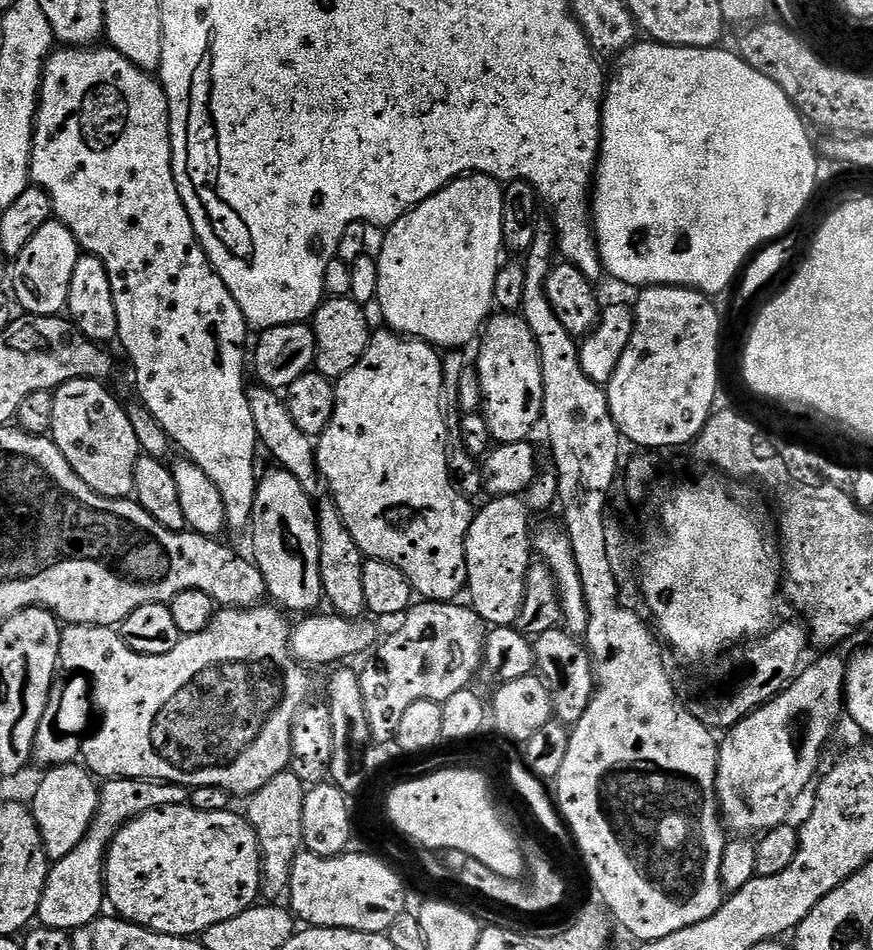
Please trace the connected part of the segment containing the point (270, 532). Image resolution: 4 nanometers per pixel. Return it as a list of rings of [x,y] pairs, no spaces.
[[[283,470],[275,471],[268,472],[265,476],[263,473],[256,485],[256,501],[250,525],[250,533],[252,532],[250,556],[266,582],[267,595],[273,596],[277,600],[273,601],[281,609],[287,610],[289,613],[312,614],[319,609],[316,607],[324,600],[324,587],[320,573],[320,535],[316,525],[317,509],[314,507],[313,499],[306,494],[298,480],[294,478],[294,474]]]

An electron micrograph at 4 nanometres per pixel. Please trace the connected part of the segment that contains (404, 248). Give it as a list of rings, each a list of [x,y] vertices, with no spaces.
[[[462,176],[450,182],[438,194],[430,197],[426,203],[420,204],[408,212],[400,221],[383,233],[384,241],[380,244],[380,261],[376,264],[376,300],[380,303],[380,312],[389,329],[402,336],[427,340],[429,344],[440,350],[464,350],[472,339],[475,341],[481,335],[494,312],[495,279],[502,267],[500,255],[505,255],[504,235],[502,234],[502,214],[504,213],[504,189],[501,181],[489,176]]]

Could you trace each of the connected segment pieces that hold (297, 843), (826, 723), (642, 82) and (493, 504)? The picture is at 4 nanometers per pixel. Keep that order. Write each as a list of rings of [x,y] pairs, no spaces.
[[[291,770],[274,774],[262,790],[247,797],[249,826],[258,834],[260,843],[260,874],[262,877],[262,896],[265,901],[276,902],[288,891],[290,874],[294,862],[304,848],[302,834],[302,810],[306,806],[306,786]]]
[[[824,654],[817,664],[809,663],[807,667],[801,671],[796,677],[794,683],[788,687],[787,692],[783,692],[781,696],[774,697],[770,703],[764,704],[757,712],[752,712],[743,722],[736,724],[727,733],[725,740],[719,741],[720,761],[716,767],[716,797],[720,799],[720,815],[727,827],[732,828],[736,834],[752,834],[748,832],[756,832],[755,834],[763,834],[769,832],[772,828],[777,828],[780,824],[789,823],[788,815],[792,812],[792,807],[800,800],[800,795],[807,790],[808,787],[813,787],[814,781],[817,779],[820,768],[820,755],[824,752],[824,747],[828,744],[828,739],[832,736],[832,727],[836,724],[836,719],[845,711],[845,657],[832,656],[836,654]]]
[[[659,42],[640,43],[633,43],[632,47],[619,57],[620,65],[617,66],[616,73],[613,76],[611,73],[604,93],[603,122],[601,123],[602,134],[600,135],[600,162],[596,166],[594,187],[590,193],[592,201],[592,226],[596,234],[596,245],[600,251],[600,260],[604,263],[604,271],[609,277],[612,275],[614,279],[621,280],[624,284],[629,284],[630,287],[636,288],[635,290],[652,287],[680,287],[693,288],[705,294],[724,292],[728,287],[730,287],[729,289],[733,287],[734,281],[741,275],[742,269],[761,249],[771,245],[773,242],[779,241],[791,229],[788,227],[803,214],[804,207],[811,202],[812,195],[818,189],[818,168],[821,164],[821,161],[818,159],[817,145],[812,145],[812,140],[808,137],[808,132],[810,133],[809,125],[806,123],[804,117],[797,112],[795,106],[792,105],[790,98],[786,98],[786,94],[782,94],[782,90],[778,86],[774,86],[774,82],[770,82],[770,78],[758,74],[758,70],[751,68],[735,51],[727,52],[724,46],[714,48],[676,48],[672,44],[662,44]]]
[[[497,496],[487,501],[484,509],[472,517],[472,525],[466,534],[466,570],[468,571],[467,595],[472,595],[470,606],[492,628],[515,625],[524,605],[524,591],[528,570],[534,563],[533,533],[528,528],[530,509],[520,496]]]

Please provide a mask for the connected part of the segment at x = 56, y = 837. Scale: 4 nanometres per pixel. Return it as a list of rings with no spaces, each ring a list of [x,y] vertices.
[[[76,762],[49,767],[43,774],[45,776],[30,799],[30,807],[38,822],[49,861],[55,862],[66,858],[66,854],[86,838],[100,805],[100,788],[92,773]]]

